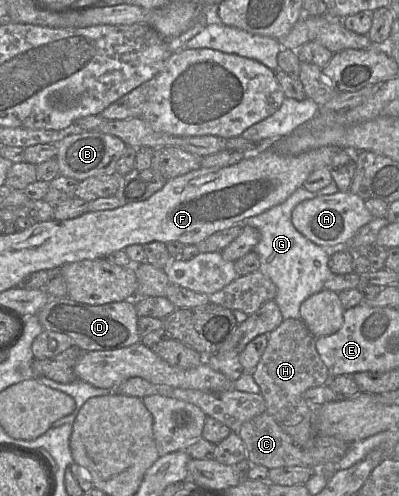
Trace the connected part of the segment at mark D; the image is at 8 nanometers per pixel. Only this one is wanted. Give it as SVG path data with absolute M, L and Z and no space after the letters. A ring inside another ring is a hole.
M61 268L48 270L48 281L41 290L50 297L50 301L37 313L43 328L69 336L72 344L83 351L112 350L140 342L134 300L103 305L77 302L67 296L67 283L61 274Z

